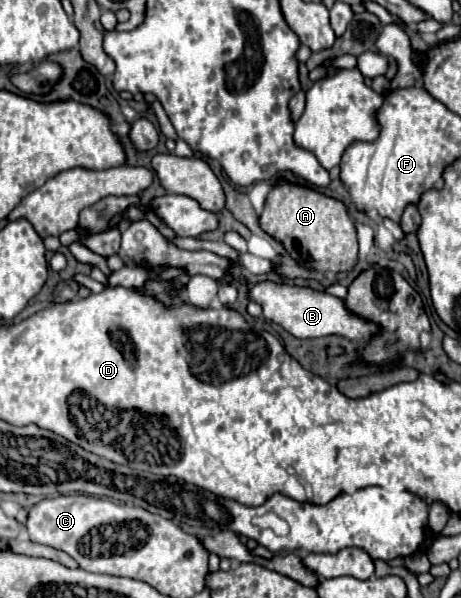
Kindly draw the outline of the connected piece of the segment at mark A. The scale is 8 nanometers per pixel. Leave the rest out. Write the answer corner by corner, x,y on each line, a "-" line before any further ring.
279,179
267,195
265,209
259,215
263,231
279,239
289,255
303,267
319,271
351,271
357,263
357,233
343,201
327,197
311,187

